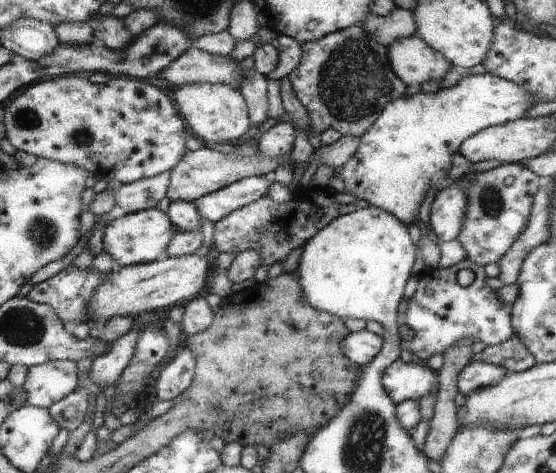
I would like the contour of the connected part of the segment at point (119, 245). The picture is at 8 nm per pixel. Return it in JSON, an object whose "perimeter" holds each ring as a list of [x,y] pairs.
{"perimeter":[[[150,209],[137,213],[126,214],[115,218],[106,225],[102,234],[103,251],[111,257],[113,263],[121,267],[129,267],[135,264],[146,264],[149,262],[167,258],[167,247],[173,241],[173,235],[177,232],[176,227],[171,223],[169,215]]]}

